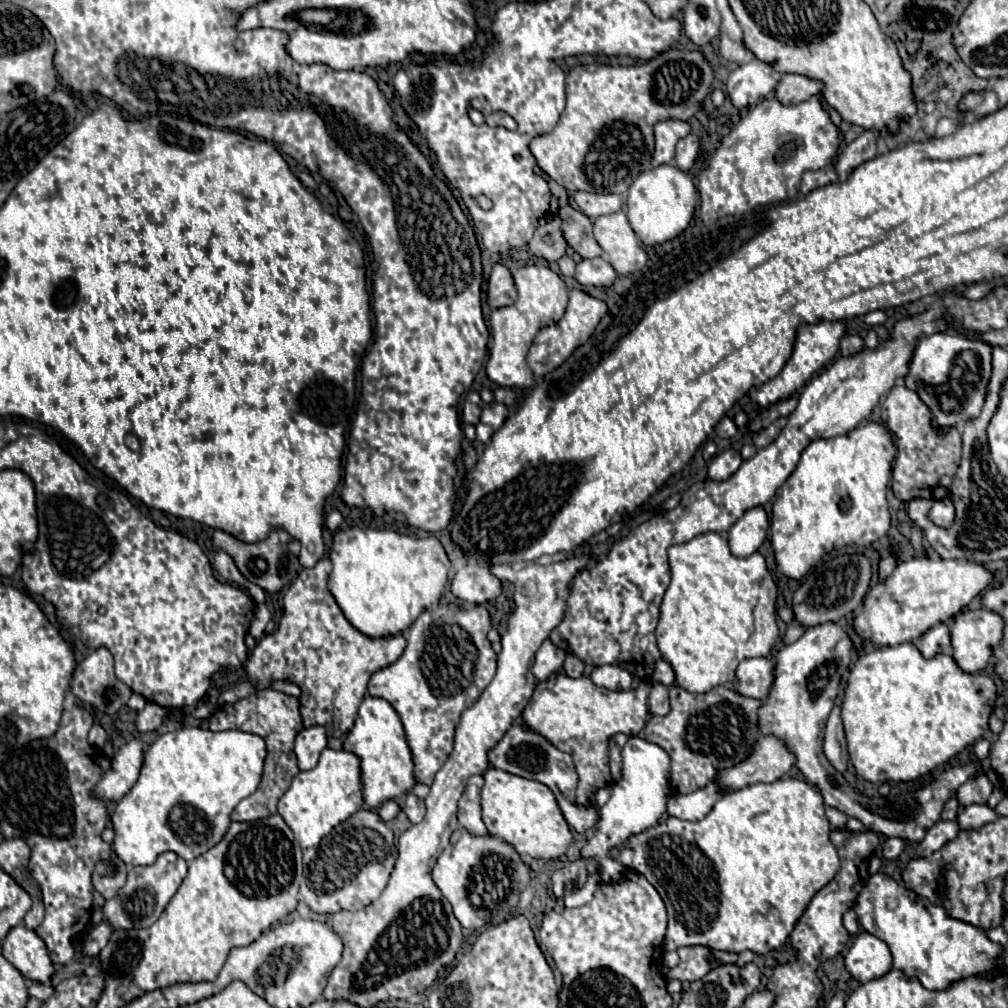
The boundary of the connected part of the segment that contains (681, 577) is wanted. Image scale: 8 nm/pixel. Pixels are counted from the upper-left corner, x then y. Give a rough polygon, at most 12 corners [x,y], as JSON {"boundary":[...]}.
{"boundary":[[704,532],[668,548],[656,640],[710,692],[780,640],[764,558]]}

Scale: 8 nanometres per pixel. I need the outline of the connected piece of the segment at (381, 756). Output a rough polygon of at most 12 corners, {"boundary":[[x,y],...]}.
{"boundary":[[360,704],[342,750],[360,758],[370,808],[414,784],[414,762],[396,710]]}

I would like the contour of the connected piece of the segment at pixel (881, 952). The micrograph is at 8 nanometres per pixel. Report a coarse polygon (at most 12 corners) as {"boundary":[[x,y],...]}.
{"boundary":[[868,932],[856,936],[844,962],[860,982],[892,968],[888,946]]}

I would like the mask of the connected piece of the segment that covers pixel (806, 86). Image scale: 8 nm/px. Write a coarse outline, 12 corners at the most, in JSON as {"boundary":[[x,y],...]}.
{"boundary":[[782,74],[776,98],[786,106],[822,94],[822,84]]}

